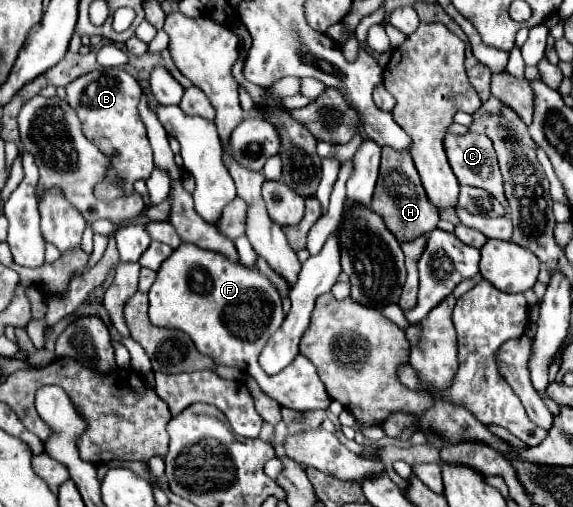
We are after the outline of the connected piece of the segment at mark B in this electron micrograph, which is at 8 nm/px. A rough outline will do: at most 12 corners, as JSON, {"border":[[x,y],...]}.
{"border":[[119,67],[67,87],[83,135],[111,161],[95,195],[131,195],[153,151],[141,87]]}

